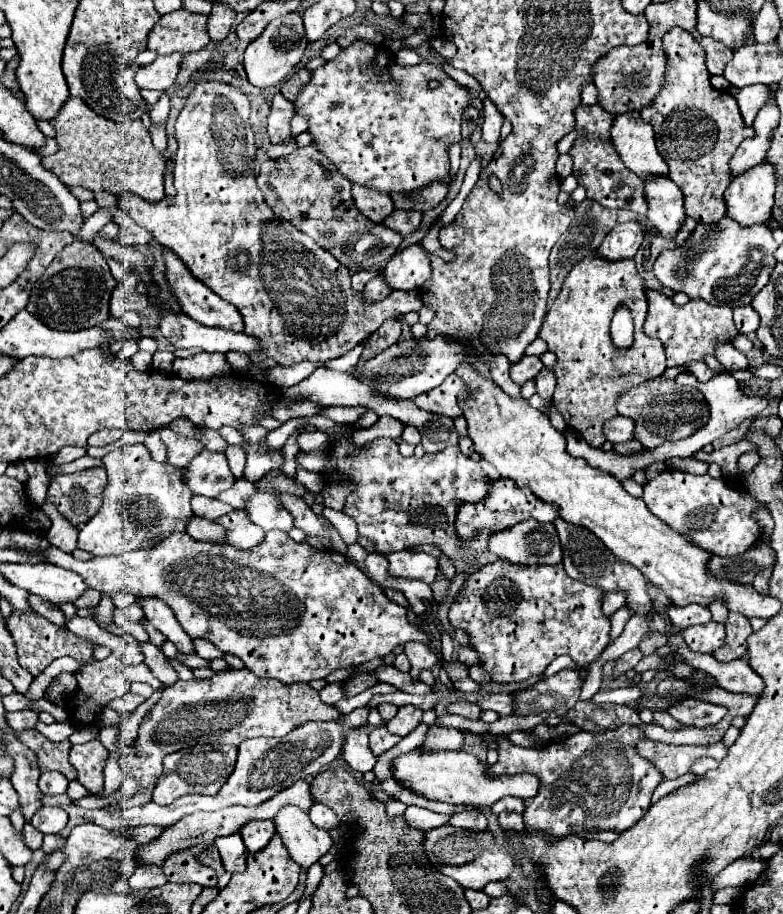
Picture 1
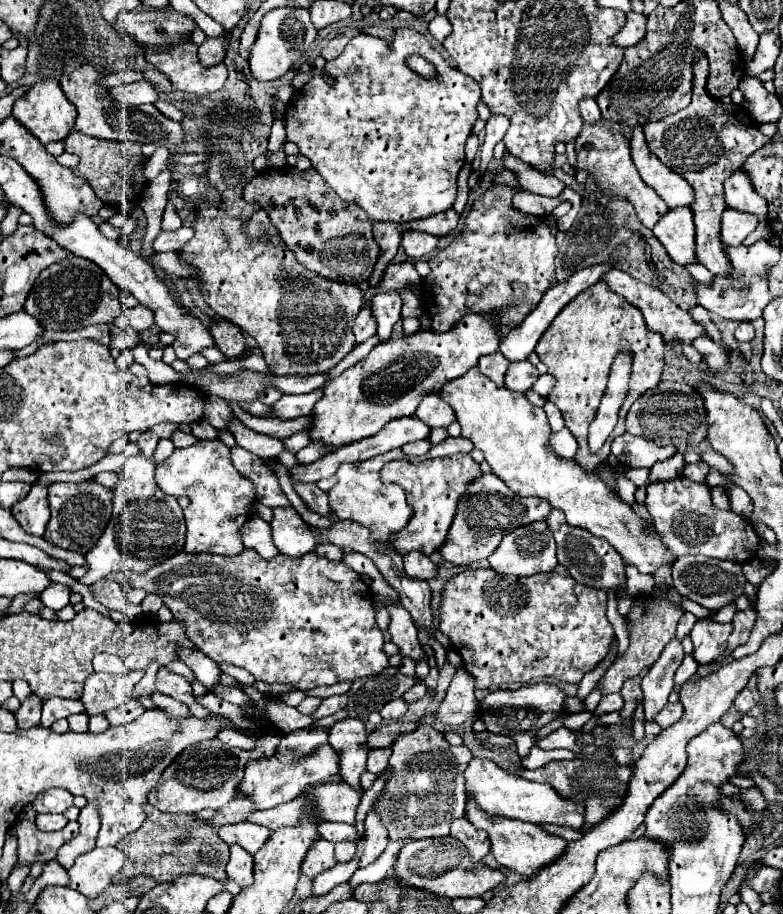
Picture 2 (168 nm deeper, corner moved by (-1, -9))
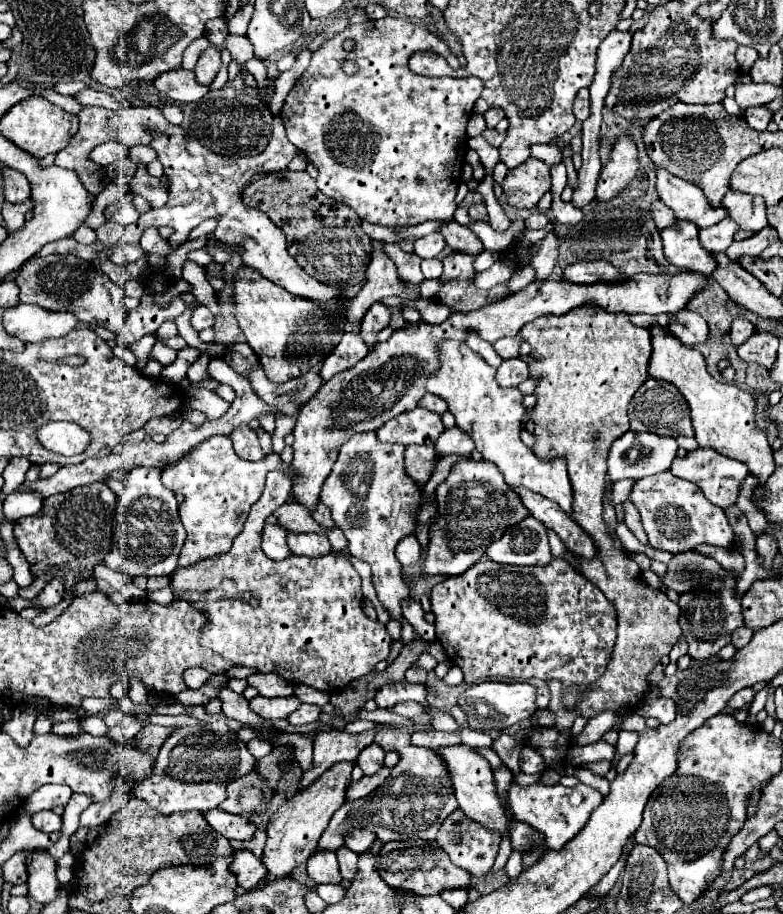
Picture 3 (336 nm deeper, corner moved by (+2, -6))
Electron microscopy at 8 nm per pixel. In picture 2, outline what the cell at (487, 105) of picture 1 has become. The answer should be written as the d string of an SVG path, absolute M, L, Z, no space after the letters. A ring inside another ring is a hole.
M492 114L490 120L486 122L486 138L484 138L484 144L482 144L482 150L480 150L482 168L486 168L488 162L492 160L492 150L494 150L494 146L502 140L502 136L506 134L506 130L508 130L508 120L506 120L506 116L496 116L496 114Z

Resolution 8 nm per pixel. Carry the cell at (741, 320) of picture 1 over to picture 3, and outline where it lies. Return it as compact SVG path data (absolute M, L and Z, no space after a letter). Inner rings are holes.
M739 315L739 317L735 317L735 319L733 319L729 337L731 337L731 343L733 343L735 347L743 345L743 343L753 335L753 333L755 333L755 325L753 325L747 317Z

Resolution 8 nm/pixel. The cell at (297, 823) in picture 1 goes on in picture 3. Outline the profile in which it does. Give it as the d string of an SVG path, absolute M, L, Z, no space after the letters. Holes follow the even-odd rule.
M315 853L315 855L311 855L309 861L307 861L307 875L317 885L321 885L321 883L339 885L341 875L339 875L339 865L337 865L335 853Z

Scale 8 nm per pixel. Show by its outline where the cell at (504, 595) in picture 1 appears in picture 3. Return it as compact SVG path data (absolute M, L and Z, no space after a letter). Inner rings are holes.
M553 559L545 567L525 567L519 571L495 561L479 561L467 573L447 577L435 585L431 605L437 639L451 663L463 671L465 683L487 679L527 681L531 677L543 681L557 679L565 685L565 705L569 709L575 709L579 693L593 687L605 673L617 639L617 615L611 601L565 559Z

